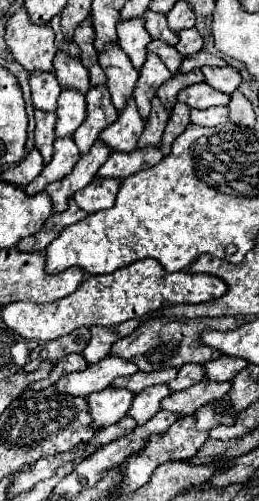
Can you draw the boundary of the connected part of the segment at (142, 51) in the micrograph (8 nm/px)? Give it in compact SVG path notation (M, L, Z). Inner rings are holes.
M139 16L137 20L119 20L117 36L119 36L121 50L129 56L133 66L141 70L141 64L145 62L145 56L147 56L147 44L151 42L151 36L143 24L143 18Z

